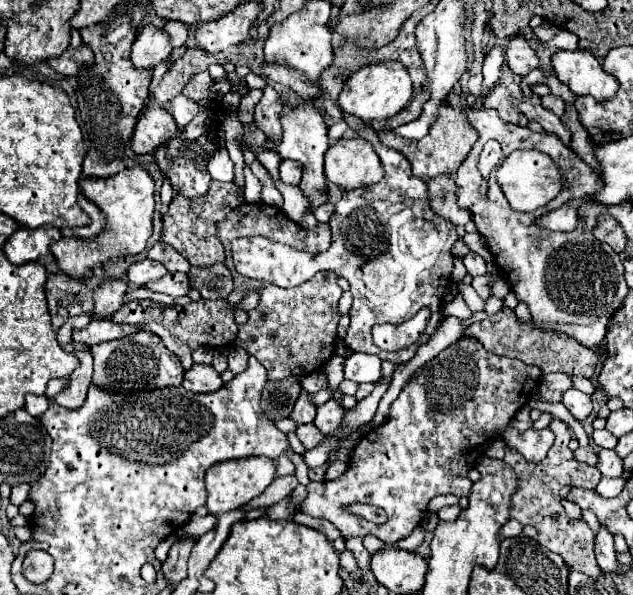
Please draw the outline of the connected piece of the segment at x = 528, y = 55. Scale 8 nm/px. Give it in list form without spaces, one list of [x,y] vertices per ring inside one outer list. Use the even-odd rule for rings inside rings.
[[[517,36],[515,40],[509,42],[509,46],[505,50],[505,60],[507,60],[509,68],[521,76],[529,74],[533,68],[539,66],[537,52],[529,46],[529,42],[523,36]]]

